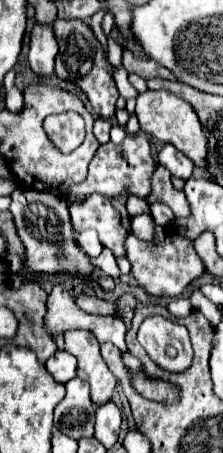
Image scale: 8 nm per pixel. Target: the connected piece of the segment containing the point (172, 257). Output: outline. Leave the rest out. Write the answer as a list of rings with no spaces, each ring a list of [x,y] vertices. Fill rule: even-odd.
[[[155,225],[156,237],[153,244],[145,244],[143,240],[139,240],[135,234],[129,236],[129,240],[125,240],[125,248],[127,248],[127,258],[131,262],[131,272],[133,276],[139,280],[139,284],[155,296],[177,296],[181,294],[189,282],[193,282],[195,278],[207,272],[203,268],[193,242],[189,240],[181,240],[179,236],[173,236],[173,228],[171,226]]]

